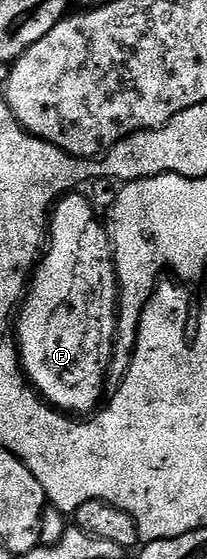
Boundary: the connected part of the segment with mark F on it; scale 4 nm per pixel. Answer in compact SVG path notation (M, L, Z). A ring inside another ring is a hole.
M69 192L55 203L51 211L50 241L35 267L22 302L22 309L18 314L18 353L22 369L29 383L49 406L61 412L84 416L101 405L104 380L108 373L108 364L112 361L117 313L118 283L109 231L101 215L100 218L96 215L95 208L80 195L80 192Z

